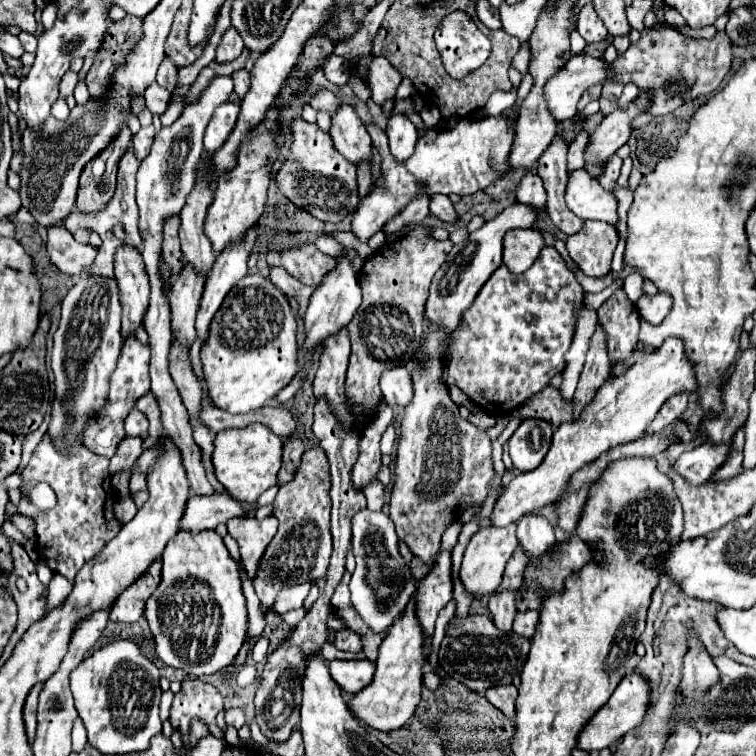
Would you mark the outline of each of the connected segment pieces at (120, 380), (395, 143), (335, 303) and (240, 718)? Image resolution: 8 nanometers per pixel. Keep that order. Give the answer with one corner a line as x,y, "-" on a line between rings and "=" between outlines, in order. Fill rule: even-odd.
129,336
123,344
121,358
117,362
115,372
111,374
111,392
109,392
109,404
99,412
99,418
89,424
83,432
83,444
99,454
99,456
113,456
117,450
117,444
125,438
123,432
123,422
127,414
135,408
137,400
149,392
149,346
141,344
135,336
=
395,112
391,114
389,122
387,122
387,136
389,136
389,148
391,154
395,156
395,160
405,162
415,148
415,142
419,138
415,124
409,120
409,116
403,112
=
345,248
341,252
341,256
335,256
335,268
331,272
325,274
325,278
321,280
321,284
315,288
309,308
305,312
305,330
307,330
307,350
313,350
315,346
321,346
321,342
331,336
333,332
337,332
337,328
347,326
349,320
353,318
353,314
357,312
359,304
361,304
361,286
357,280
357,272
353,268
353,260
359,254
353,248
=
231,708
231,710
227,710
225,722
231,724
231,726
235,726
235,728
239,730
239,728
245,724
245,714
243,714
243,710
241,710
241,708

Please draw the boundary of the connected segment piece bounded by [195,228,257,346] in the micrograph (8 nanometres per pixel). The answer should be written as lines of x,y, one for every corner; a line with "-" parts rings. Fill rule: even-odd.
251,228
243,244
225,248
225,252
217,256
213,264
213,272
207,276
203,298
201,298
199,312
197,312
197,324
195,324
201,346
205,346
205,340
209,336
209,324
213,316
217,314
217,308
223,304
233,284
237,284
247,274
247,258
253,248
255,236
257,236
255,228

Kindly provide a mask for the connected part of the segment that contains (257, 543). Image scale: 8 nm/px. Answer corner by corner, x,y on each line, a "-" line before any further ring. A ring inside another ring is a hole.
255,516
233,518
227,522
227,528
229,528
229,534
239,544
243,568
247,570
249,578
253,578
257,572
259,558
263,556
267,544
277,532
277,518
275,516
267,516
263,520
257,520

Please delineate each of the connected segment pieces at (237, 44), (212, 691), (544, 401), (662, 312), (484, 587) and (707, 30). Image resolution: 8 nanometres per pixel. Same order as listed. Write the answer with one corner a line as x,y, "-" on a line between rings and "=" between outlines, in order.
229,26
229,30
223,34
221,44
215,54
215,62
229,62
235,60
243,50
243,38
235,26
=
185,680
181,682
181,690
175,694
171,704
171,726
181,730
181,734
187,738
189,722
193,718
203,718
211,724
211,734
217,738
223,738
215,716
223,710
223,698
219,690
203,680
=
547,386
545,390
531,396
521,408
517,408
517,416
521,418
541,418
553,426
563,424
565,420
573,420
575,402
563,400
559,388
=
657,292
653,296
641,296
637,302
637,310
639,314
651,322
651,324
661,324
661,320
667,316
669,308
673,304
673,298
669,296
669,292
=
509,524
505,528
493,528
493,526
479,528
471,536
471,540
469,540
467,548
465,548
465,556
463,556
459,576
461,576
461,582
463,582
465,590
475,594
475,598
491,594
491,592
495,592
499,588
505,564
513,556
515,548
519,546
519,540
517,540
515,532
517,532
517,524
=
713,25
707,26
705,28
702,28
702,29
691,28
689,26
684,26
684,27
680,27
680,28
676,27
676,28
680,32
682,32
684,35
690,36
690,37
693,37
696,39
699,39
699,38
711,39
717,33
717,30

